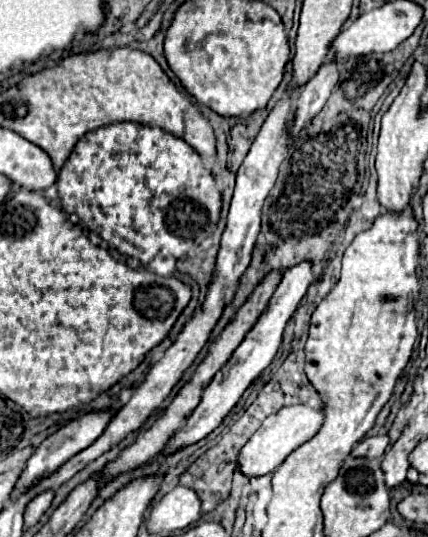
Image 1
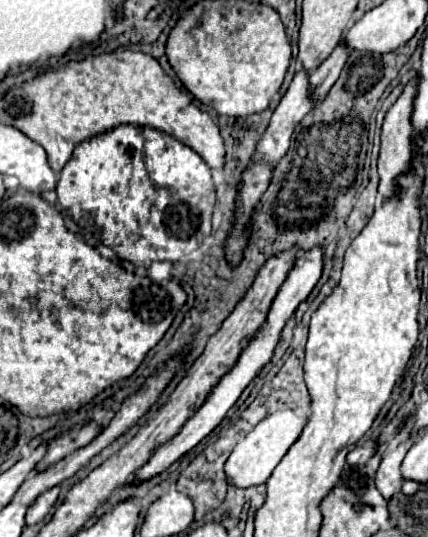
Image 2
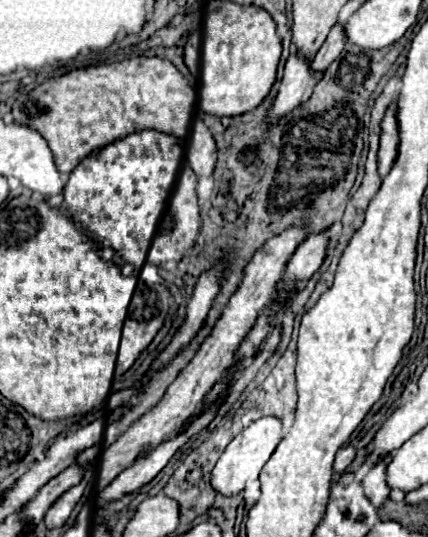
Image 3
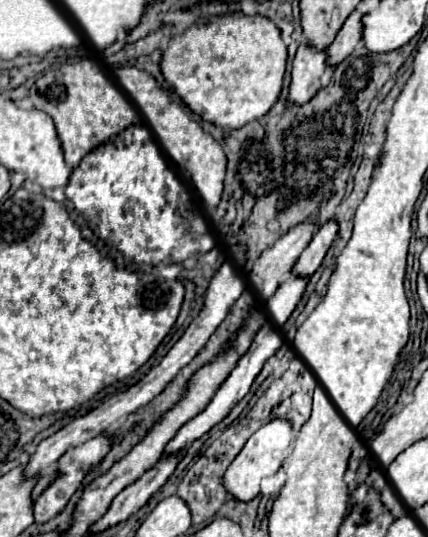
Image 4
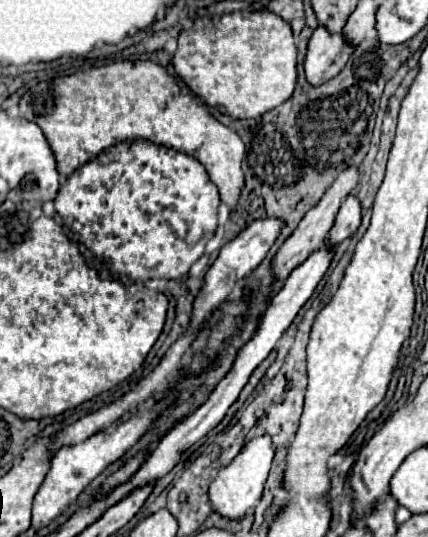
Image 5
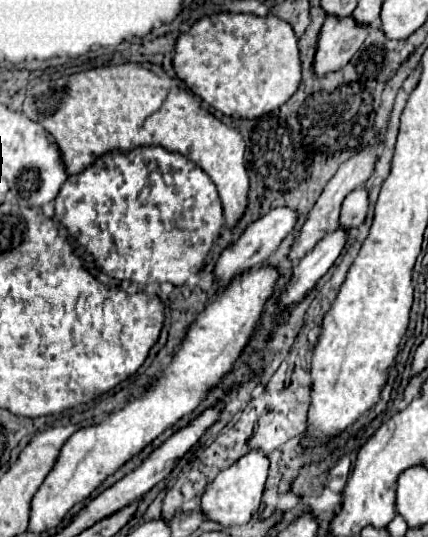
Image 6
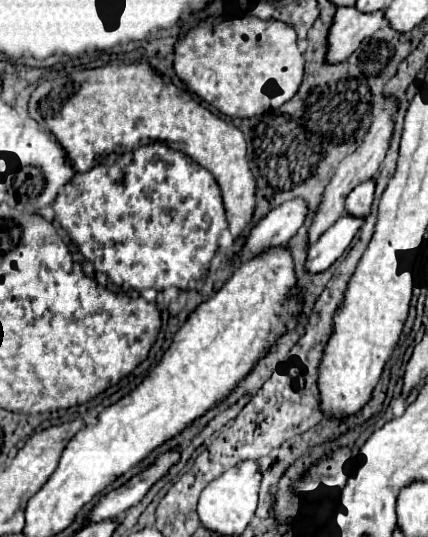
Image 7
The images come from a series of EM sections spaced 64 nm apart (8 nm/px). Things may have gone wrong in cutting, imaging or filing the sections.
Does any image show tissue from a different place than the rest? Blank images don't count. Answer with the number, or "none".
none

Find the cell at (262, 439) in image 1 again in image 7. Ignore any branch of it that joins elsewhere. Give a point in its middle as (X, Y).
(227, 506)

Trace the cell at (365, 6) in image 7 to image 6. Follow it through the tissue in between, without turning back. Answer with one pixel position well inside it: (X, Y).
(368, 13)

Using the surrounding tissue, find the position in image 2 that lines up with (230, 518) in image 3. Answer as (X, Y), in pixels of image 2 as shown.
(237, 519)

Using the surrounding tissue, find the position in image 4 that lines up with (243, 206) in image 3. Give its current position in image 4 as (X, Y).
(243, 221)

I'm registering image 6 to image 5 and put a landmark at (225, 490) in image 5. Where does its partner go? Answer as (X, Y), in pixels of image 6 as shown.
(225, 490)

